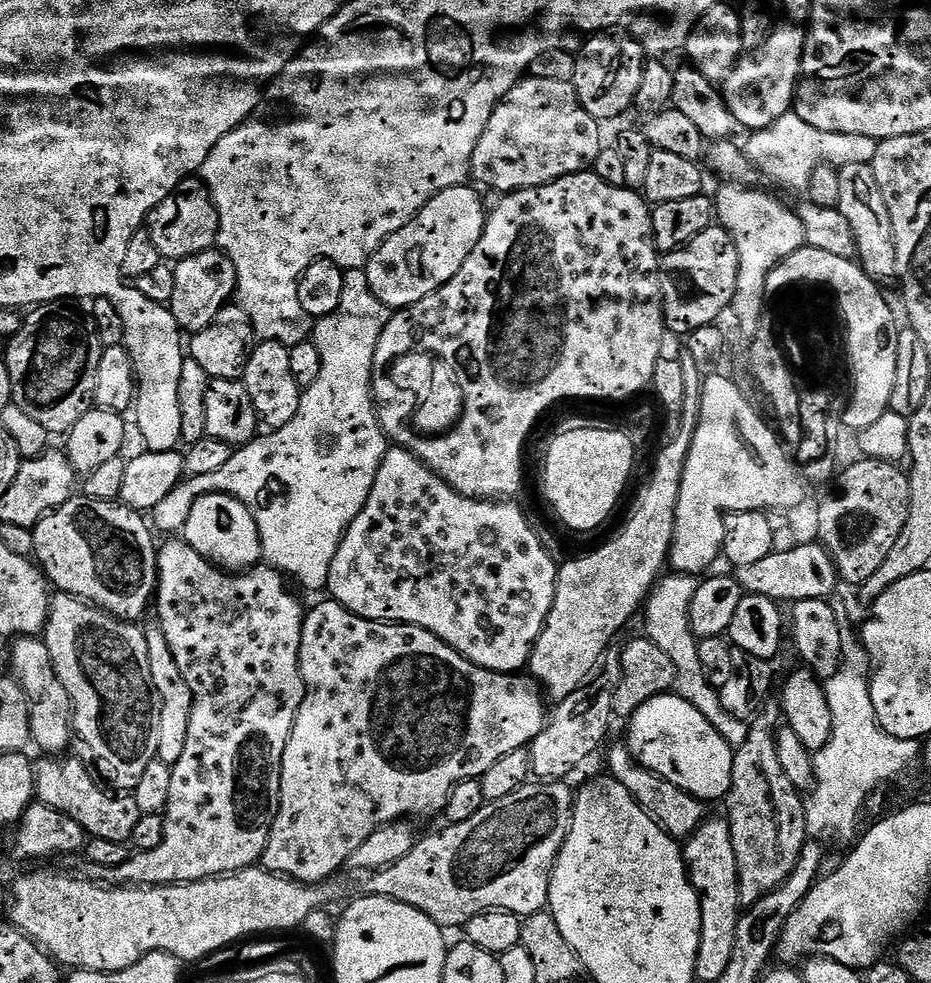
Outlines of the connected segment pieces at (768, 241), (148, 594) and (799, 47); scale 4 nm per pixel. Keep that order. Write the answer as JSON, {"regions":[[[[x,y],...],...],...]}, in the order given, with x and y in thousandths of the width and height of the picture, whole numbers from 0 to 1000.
{"regions":[[[[791,185],[777,189],[779,191],[767,199],[768,223],[772,231],[778,232],[784,242],[788,242],[788,250],[793,250],[793,291],[788,295],[784,317],[791,320],[800,343],[807,344],[818,333],[820,326],[816,325],[821,321],[821,305],[825,295],[823,283],[827,275],[849,262],[849,258],[865,251],[866,237],[858,219],[852,213],[850,216],[836,200]]],[[[82,503],[66,517],[59,517],[46,525],[33,545],[34,553],[39,556],[38,569],[57,599],[93,610],[128,631],[146,633],[151,630],[149,627],[158,619],[160,622],[168,600],[170,553],[169,550],[163,550],[164,538],[151,522],[124,509],[110,511],[89,503]]],[[[842,24],[839,28],[838,25],[830,27],[829,33],[823,39],[823,43],[818,43],[810,50],[800,52],[788,67],[788,71],[784,71],[784,75],[777,81],[776,97],[782,114],[788,116],[791,125],[796,131],[803,130],[805,135],[818,132],[823,128],[836,124],[836,120],[843,118],[852,109],[855,101],[855,86],[859,84],[865,36],[865,30],[860,25],[859,28],[855,24]]]]}

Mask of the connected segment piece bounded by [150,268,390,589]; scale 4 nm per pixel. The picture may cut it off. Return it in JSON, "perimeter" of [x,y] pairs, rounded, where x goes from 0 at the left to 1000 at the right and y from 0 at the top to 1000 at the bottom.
{"perimeter":[[[391,273],[373,274],[363,315],[359,315],[359,319],[343,322],[338,327],[339,334],[337,330],[334,335],[334,349],[339,350],[342,358],[346,360],[346,376],[342,379],[342,389],[325,396],[320,421],[316,421],[307,433],[276,443],[266,452],[257,453],[250,459],[247,470],[238,474],[238,478],[194,488],[191,495],[183,498],[183,503],[178,503],[178,507],[174,507],[174,511],[163,517],[162,536],[169,542],[192,542],[204,523],[204,515],[208,515],[214,505],[242,501],[245,505],[256,507],[271,520],[284,561],[282,569],[291,577],[310,587],[319,586],[331,598],[347,599],[352,592],[354,572],[359,572],[359,564],[372,539],[380,527],[385,527],[389,515],[393,515],[393,507],[397,507],[406,474],[419,455],[400,402],[402,356],[406,356],[406,344],[410,344],[410,336],[415,336],[418,320],[417,312],[405,303],[402,295],[397,295],[394,276]]]}

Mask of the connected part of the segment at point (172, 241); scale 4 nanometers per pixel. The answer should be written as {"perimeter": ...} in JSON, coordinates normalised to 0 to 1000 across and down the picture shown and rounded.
{"perimeter":[[[214,181],[197,183],[185,196],[174,201],[172,209],[159,219],[157,234],[165,250],[170,250],[170,258],[180,267],[192,267],[214,256],[231,253],[234,214],[219,184]]]}

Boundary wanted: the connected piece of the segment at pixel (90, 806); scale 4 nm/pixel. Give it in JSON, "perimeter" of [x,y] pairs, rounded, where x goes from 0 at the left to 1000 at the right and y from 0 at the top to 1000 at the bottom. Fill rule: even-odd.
{"perimeter":[[[40,772],[37,777],[39,787],[37,810],[42,817],[79,832],[79,836],[84,836],[84,840],[88,840],[96,851],[114,852],[114,857],[127,857],[128,859],[137,859],[141,856],[144,840],[148,840],[153,829],[148,824],[145,809],[121,808],[115,801],[108,800],[89,772],[47,772],[52,773]],[[119,808],[125,810],[119,810]]]}

